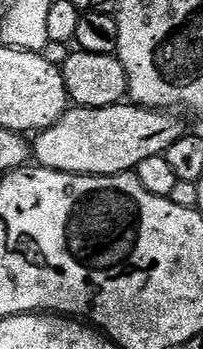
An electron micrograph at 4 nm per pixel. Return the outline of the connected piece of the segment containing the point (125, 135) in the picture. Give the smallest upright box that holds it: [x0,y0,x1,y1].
[33,104,185,174]

